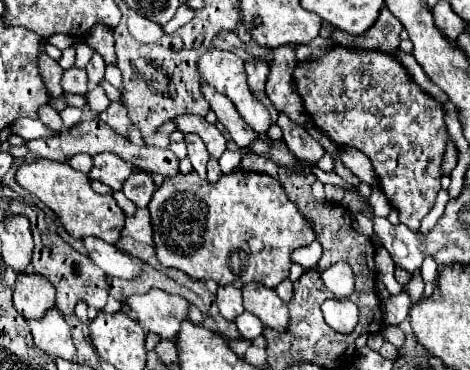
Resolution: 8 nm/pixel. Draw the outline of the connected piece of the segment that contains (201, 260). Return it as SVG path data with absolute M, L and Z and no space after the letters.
M234 170L230 174L222 174L216 184L208 184L208 180L196 176L196 172L178 172L174 178L164 178L148 208L152 216L154 248L158 260L162 266L178 268L194 280L212 278L218 284L232 284L238 288L248 282L258 282L274 288L290 274L290 254L296 248L308 246L316 240L314 224L300 214L296 204L292 204L292 200L286 196L282 184L262 172Z

